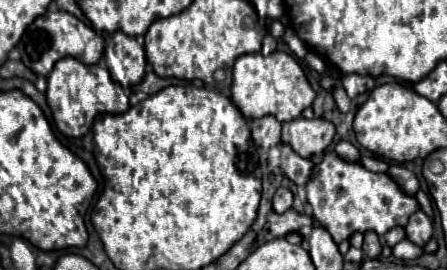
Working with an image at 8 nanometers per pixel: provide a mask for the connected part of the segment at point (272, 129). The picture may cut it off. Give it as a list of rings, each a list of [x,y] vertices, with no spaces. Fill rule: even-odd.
[[[263,116],[259,120],[251,120],[249,126],[257,146],[269,150],[271,146],[277,146],[281,142],[281,122],[275,120],[275,116]]]

